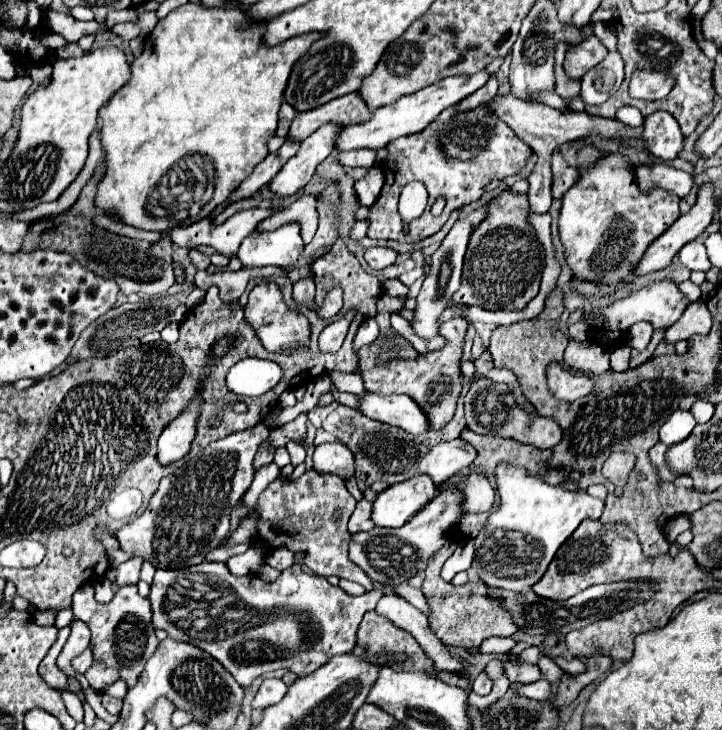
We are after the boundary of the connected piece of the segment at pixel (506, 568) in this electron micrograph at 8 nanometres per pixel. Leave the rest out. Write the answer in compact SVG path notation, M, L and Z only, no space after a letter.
M508 464L496 466L496 492L500 506L492 510L488 522L476 536L476 560L472 568L490 588L526 592L546 572L556 550L586 518L600 518L604 502L586 492L572 492L562 486L550 486L526 468Z

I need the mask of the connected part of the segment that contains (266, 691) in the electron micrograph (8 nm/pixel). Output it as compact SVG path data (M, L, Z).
M266 678L260 684L260 688L258 688L258 692L256 692L254 700L252 700L252 708L254 710L264 710L264 708L268 708L272 704L278 704L284 698L286 690L288 690L288 686L282 680Z

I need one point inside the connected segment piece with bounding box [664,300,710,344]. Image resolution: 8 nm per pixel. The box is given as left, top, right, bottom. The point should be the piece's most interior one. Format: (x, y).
(695, 320)

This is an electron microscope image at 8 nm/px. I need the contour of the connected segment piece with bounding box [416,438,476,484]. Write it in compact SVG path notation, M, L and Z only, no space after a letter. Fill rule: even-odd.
M456 438L430 448L428 454L420 460L416 472L430 476L434 484L440 484L454 472L470 466L474 458L476 450L470 444L464 444L460 438Z

